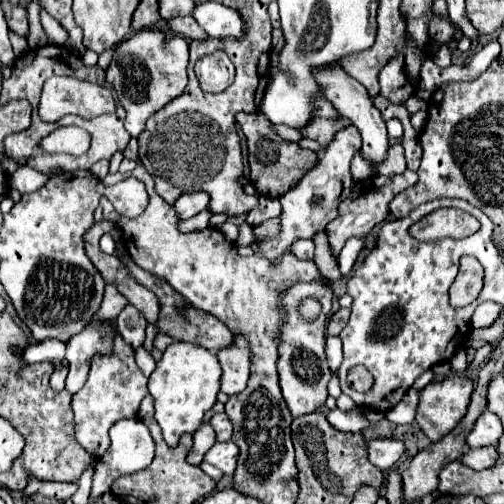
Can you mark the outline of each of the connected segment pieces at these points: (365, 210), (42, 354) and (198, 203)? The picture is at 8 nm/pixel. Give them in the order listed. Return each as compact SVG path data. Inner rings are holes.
M406 170L406 172L400 174L400 176L380 176L380 174L376 174L376 176L372 176L372 178L364 180L364 182L358 182L358 184L354 186L354 190L352 190L354 196L348 196L348 198L340 204L340 214L338 214L338 218L332 220L332 222L326 226L326 228L330 228L330 252L332 252L332 256L338 258L338 254L340 254L340 250L342 250L342 246L344 246L344 242L346 242L348 238L352 238L352 236L364 238L364 236L368 236L368 234L372 232L372 228L374 228L376 224L384 222L386 216L388 216L388 202L390 202L396 194L400 194L402 190L414 186L416 182L418 182L418 174L416 174L416 172L410 172L410 170Z
M44 340L44 342L30 346L22 358L26 360L24 366L38 364L38 362L52 362L56 366L62 366L64 364L64 344L58 340Z
M190 192L190 194L184 194L180 196L176 202L174 202L174 210L176 210L176 216L180 220L184 218L192 218L196 216L200 210L204 210L208 206L208 194L206 192Z

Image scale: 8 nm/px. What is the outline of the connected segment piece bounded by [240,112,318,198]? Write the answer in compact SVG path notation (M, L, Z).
M240 112L240 126L242 132L246 136L246 144L248 144L248 162L250 162L250 182L252 186L258 190L260 196L266 198L280 198L282 194L286 194L292 186L296 186L296 182L318 164L318 156L312 150L306 150L294 142L286 142L284 138L280 138L272 124L268 122L268 118L264 118L262 112L252 112L252 114L244 114Z

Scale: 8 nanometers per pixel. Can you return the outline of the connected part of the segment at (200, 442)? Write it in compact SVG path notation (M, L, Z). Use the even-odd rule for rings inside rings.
M208 420L198 428L198 432L194 434L194 446L188 454L188 462L190 464L200 464L204 460L204 454L210 450L210 446L216 442L216 432L212 430L212 426L208 424Z

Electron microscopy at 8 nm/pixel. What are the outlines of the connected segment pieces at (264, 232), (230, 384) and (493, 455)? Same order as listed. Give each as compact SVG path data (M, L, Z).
M273 218L265 221L261 226L253 228L253 234L255 241L260 245L264 240L268 240L274 237L280 231L280 220L279 218Z
M234 336L232 346L218 350L218 360L222 364L222 392L228 396L238 394L246 388L250 374L250 344L244 336Z
M484 446L484 448L474 448L468 450L462 458L462 462L472 468L472 470L486 470L492 468L498 462L498 452L494 446Z

